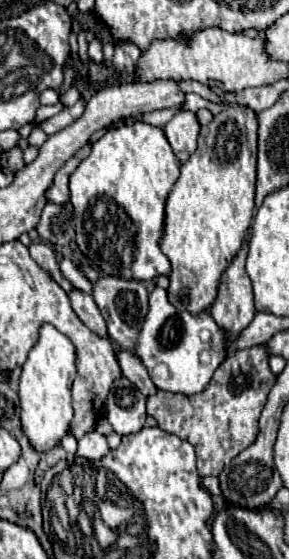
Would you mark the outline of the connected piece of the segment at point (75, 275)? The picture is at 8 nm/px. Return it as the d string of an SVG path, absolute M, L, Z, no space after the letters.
M64 258L64 260L60 262L60 270L62 270L64 278L72 282L74 288L92 294L92 282L90 282L90 280L86 278L86 274L76 266L76 262L72 262L70 258Z

